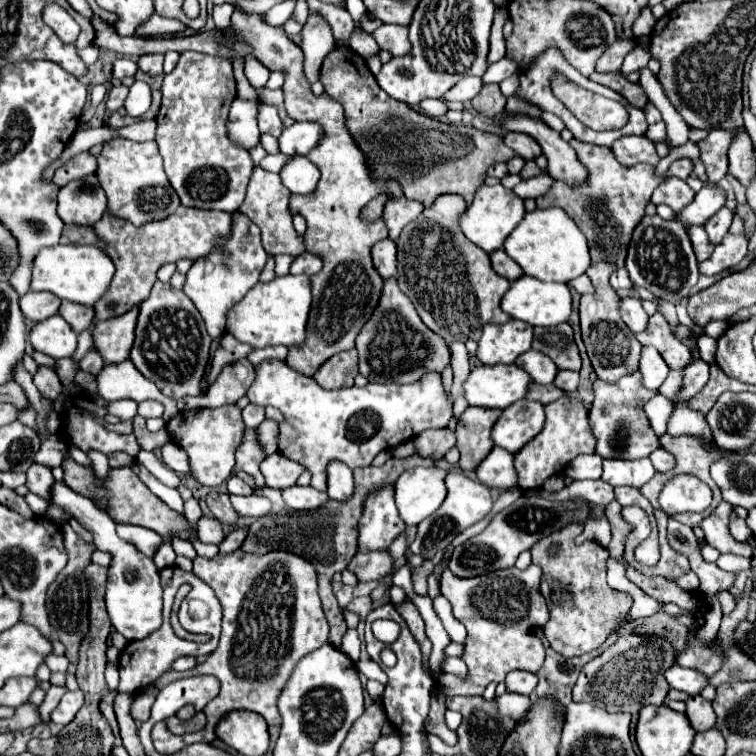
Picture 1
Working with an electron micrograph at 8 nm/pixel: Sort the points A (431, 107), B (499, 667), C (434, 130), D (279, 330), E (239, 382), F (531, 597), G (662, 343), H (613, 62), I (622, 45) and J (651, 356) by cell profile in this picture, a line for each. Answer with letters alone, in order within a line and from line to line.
A
B F
C
D
E
G
H I
J

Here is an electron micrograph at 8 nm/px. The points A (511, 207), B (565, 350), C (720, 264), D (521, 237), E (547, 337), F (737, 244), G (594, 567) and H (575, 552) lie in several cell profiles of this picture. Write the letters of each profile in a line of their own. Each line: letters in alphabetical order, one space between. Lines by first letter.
A
B E
C F
D
G H

